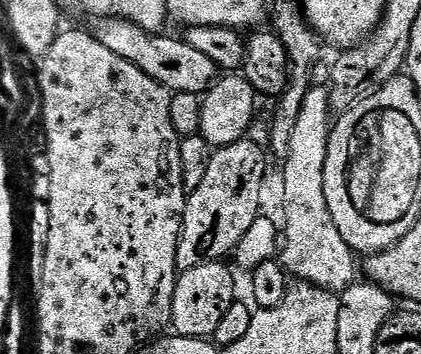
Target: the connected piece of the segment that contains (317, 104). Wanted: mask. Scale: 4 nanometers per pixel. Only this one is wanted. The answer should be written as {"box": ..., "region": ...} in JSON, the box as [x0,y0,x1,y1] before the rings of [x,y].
{"box":[280,86,356,294],"region":[[[324,86],[307,89],[300,118],[296,120],[296,130],[292,132],[290,150],[280,168],[285,179],[286,203],[286,249],[280,256],[280,263],[291,277],[341,294],[355,283],[356,253],[344,238],[340,238],[340,230],[336,230],[336,222],[332,222],[328,210],[328,198],[324,198],[324,162],[328,162],[331,127],[332,97],[329,89]]]}

